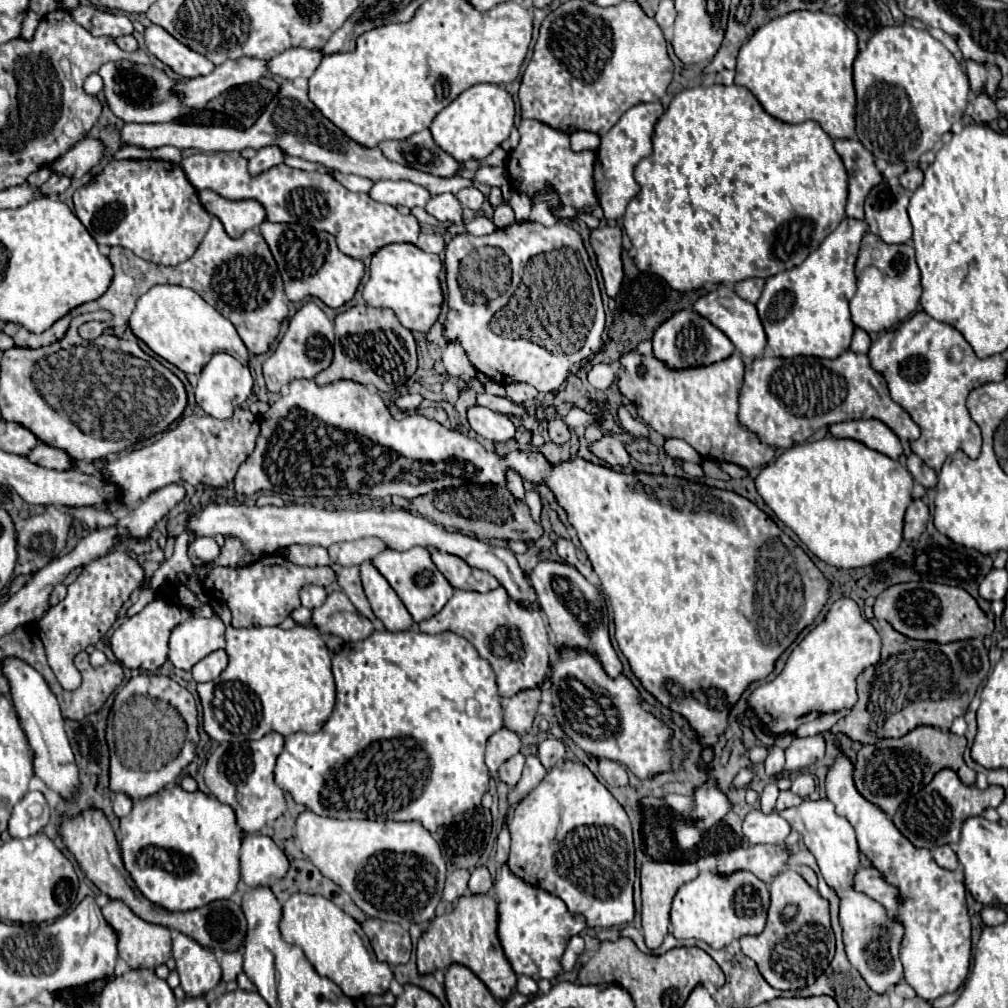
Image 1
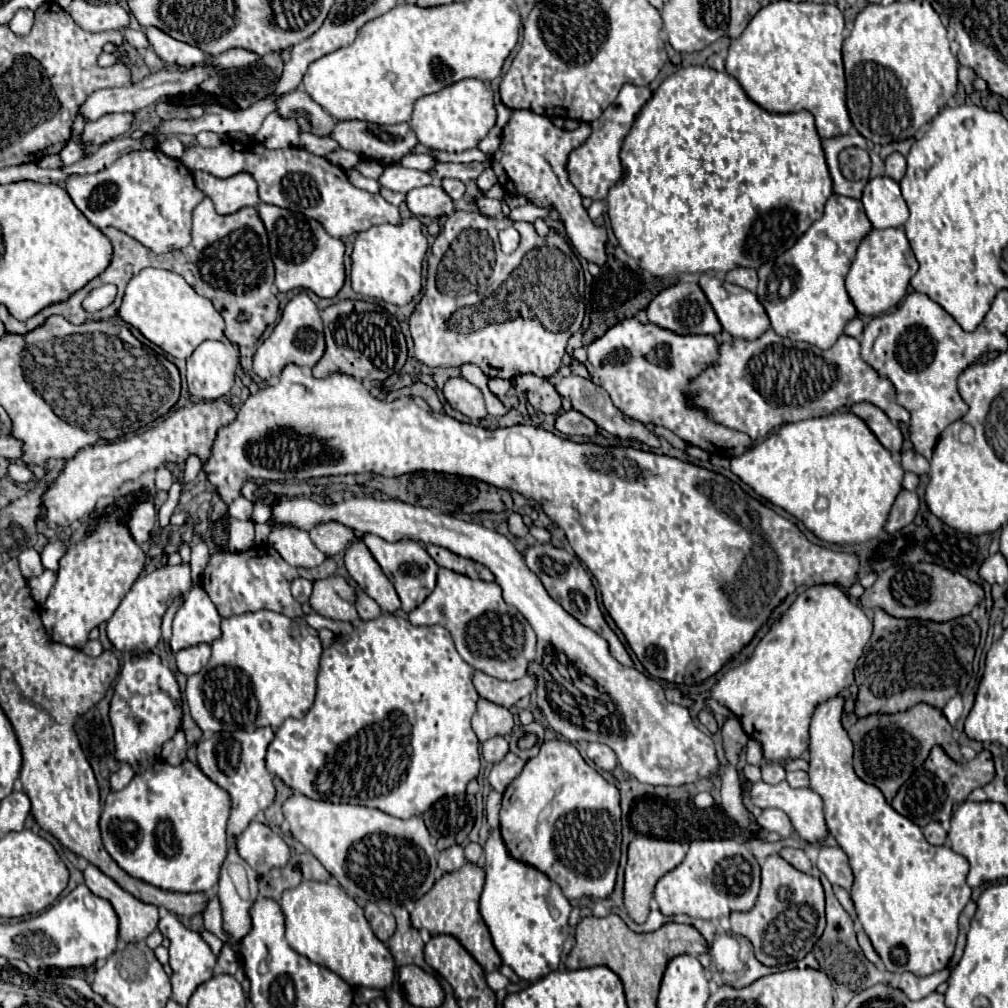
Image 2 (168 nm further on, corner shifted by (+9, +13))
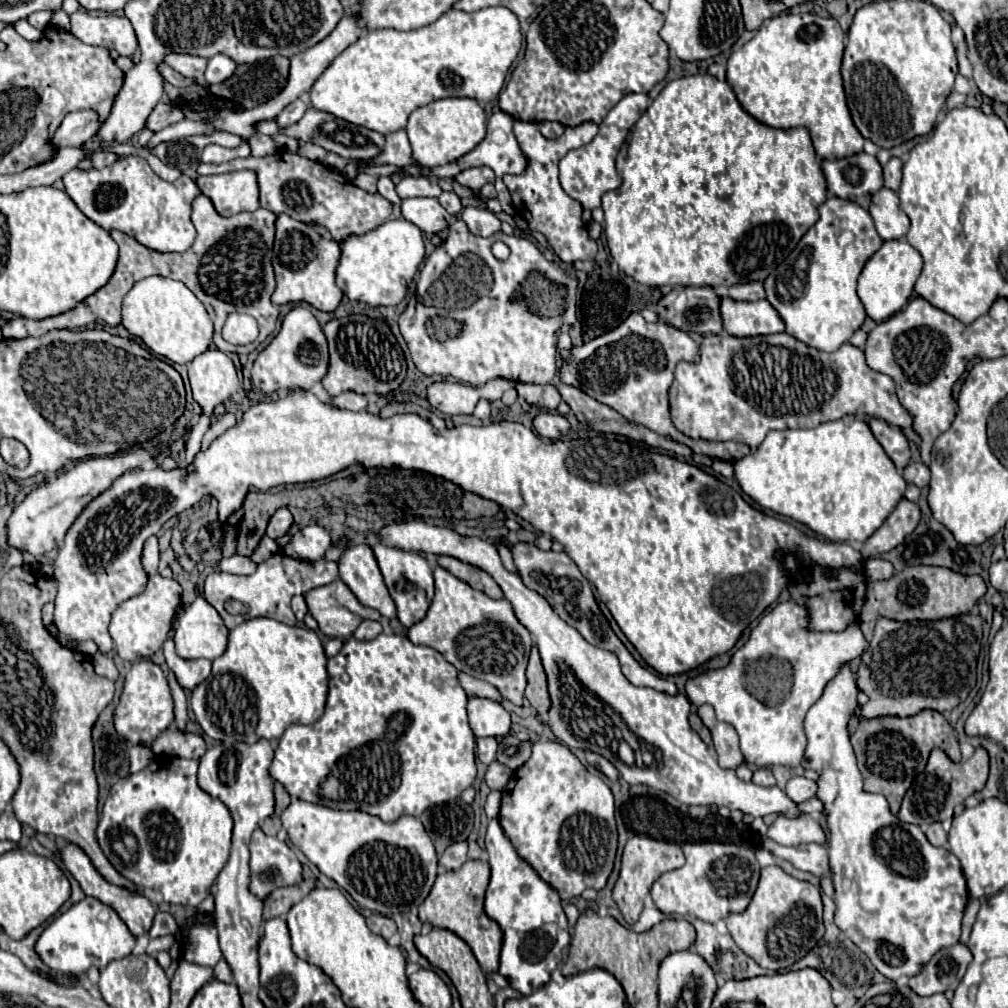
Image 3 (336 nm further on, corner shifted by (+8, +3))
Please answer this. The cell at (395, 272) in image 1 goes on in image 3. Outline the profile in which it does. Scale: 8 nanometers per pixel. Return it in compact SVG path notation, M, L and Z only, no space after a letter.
M390 220L364 236L344 240L336 284L350 300L366 302L370 306L396 306L404 300L422 260L424 240L420 228L408 220Z

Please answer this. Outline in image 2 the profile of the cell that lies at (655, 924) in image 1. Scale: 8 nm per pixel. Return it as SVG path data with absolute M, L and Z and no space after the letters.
M637 836L629 842L627 868L625 868L625 884L623 884L623 902L629 916L635 922L645 922L649 914L649 902L653 898L653 888L661 876L671 872L685 858L685 848L679 842L671 840L655 840L649 836Z

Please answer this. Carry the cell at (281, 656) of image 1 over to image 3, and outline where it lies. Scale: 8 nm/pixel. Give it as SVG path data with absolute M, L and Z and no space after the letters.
M252 618L252 620L246 620L242 622L240 626L236 626L234 630L230 630L230 636L228 636L228 648L222 656L218 656L216 660L212 660L212 674L202 682L198 684L194 690L192 690L192 700L190 700L190 706L196 714L196 722L200 724L200 728L214 740L224 740L224 738L230 738L230 742L248 742L248 744L254 744L262 738L266 740L272 740L272 738L280 738L282 732L290 726L290 724L312 724L320 718L320 714L324 712L324 704L326 704L326 694L328 694L328 674L326 674L326 654L324 654L324 648L322 648L322 642L320 638L316 636L316 632L308 630L308 628L298 628L298 626L286 626L278 620L272 620L272 618Z

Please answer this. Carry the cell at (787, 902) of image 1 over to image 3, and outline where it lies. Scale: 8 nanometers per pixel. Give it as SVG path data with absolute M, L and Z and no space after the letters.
M766 866L762 868L762 876L748 910L742 914L730 914L726 924L738 948L754 958L762 968L774 972L786 970L794 962L802 960L824 936L820 890L810 882L792 878L780 866Z

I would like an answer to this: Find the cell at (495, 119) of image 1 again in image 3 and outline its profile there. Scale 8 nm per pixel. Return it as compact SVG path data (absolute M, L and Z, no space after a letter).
M442 98L420 106L408 118L406 134L412 144L412 156L424 166L444 166L456 162L474 150L486 136L486 112L474 98Z

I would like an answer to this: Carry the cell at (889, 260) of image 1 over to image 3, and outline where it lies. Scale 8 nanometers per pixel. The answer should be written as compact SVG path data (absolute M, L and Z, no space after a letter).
M886 240L882 248L864 264L858 278L858 298L866 308L866 316L874 322L888 320L908 304L914 284L922 272L922 256L906 240Z

